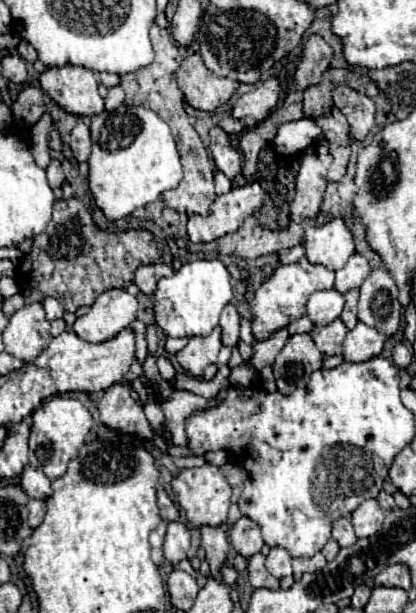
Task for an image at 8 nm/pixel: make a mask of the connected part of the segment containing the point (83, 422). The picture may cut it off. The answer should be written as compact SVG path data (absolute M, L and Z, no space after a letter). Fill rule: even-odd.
M55 396L43 402L33 412L33 426L29 436L29 466L43 470L49 478L59 478L65 474L67 464L77 458L79 448L85 444L85 436L93 426L89 410L75 398Z

